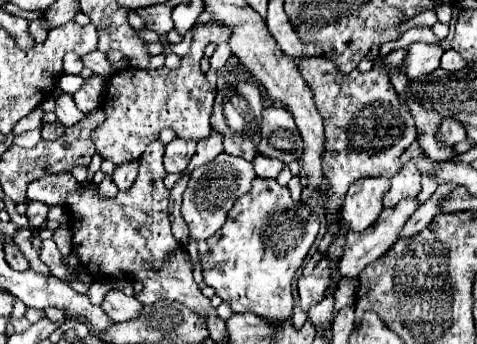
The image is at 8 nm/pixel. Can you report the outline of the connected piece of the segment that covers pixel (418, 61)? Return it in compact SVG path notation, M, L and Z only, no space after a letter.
M413 44L407 48L403 66L407 78L419 78L427 72L433 72L439 66L439 58L443 56L443 50L439 44Z

